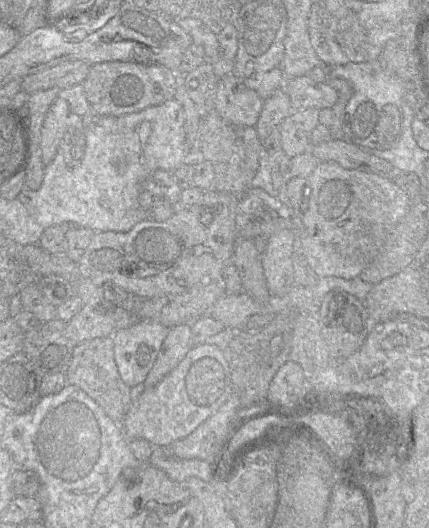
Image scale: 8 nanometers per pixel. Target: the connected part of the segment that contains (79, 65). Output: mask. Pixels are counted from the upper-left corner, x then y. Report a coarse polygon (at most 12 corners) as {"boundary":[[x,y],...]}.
{"boundary":[[65,61],[22,79],[28,94],[82,83],[91,65]]}

